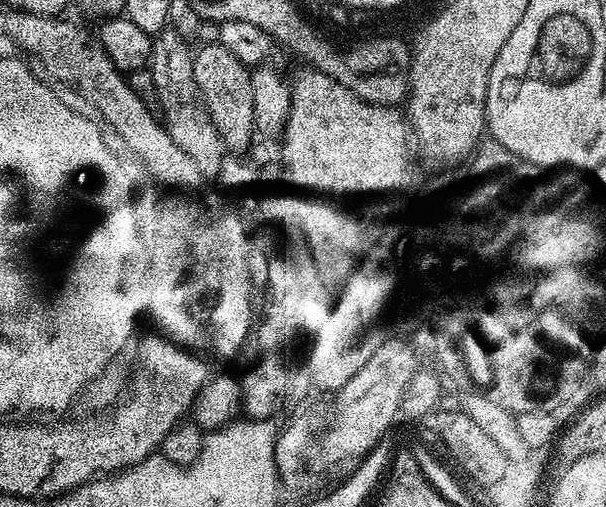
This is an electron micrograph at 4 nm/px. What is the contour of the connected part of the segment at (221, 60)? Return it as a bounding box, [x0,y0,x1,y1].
[193,41,255,152]

